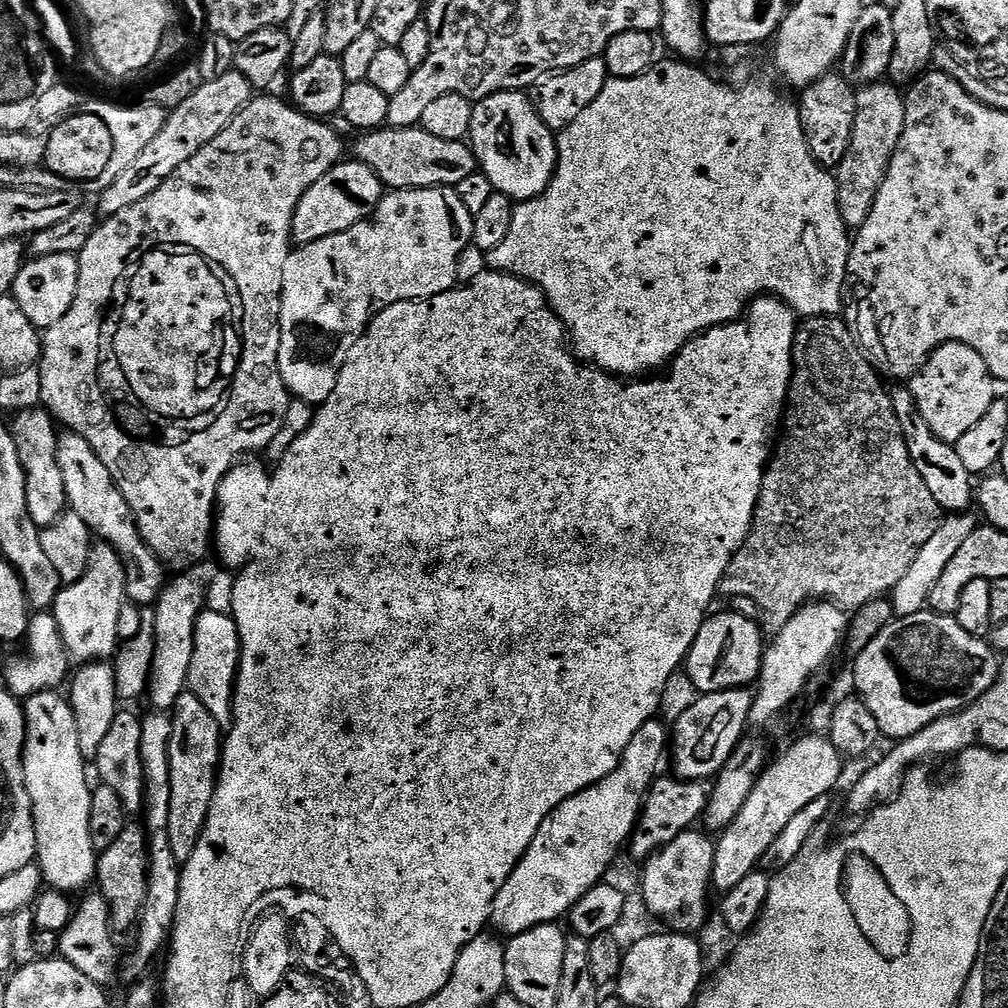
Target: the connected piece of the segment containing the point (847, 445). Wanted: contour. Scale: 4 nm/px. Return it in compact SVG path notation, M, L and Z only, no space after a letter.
M809 316L796 329L792 347L792 381L788 387L788 402L782 417L780 445L777 448L775 445L764 470L752 528L744 539L744 545L732 555L724 577L720 579L719 591L723 595L725 592L725 597L745 595L757 603L760 611L759 623L768 634L780 632L782 626L786 626L786 622L794 618L796 611L809 602L831 602L845 610L855 610L872 600L887 597L898 586L898 582L902 582L906 570L910 570L914 558L918 558L918 550L922 550L922 546L930 542L930 537L934 535L934 530L938 530L942 519L942 509L934 500L934 494L930 494L926 482L922 482L922 474L914 470L910 450L906 450L906 442L902 438L902 426L898 426L898 418L892 409L892 397L889 389L884 389L885 381L881 373L873 368L871 360L864 355L851 327L842 321L840 316Z

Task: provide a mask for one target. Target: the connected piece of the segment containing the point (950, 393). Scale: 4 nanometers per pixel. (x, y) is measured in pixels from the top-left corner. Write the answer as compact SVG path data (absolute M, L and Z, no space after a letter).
M950 342L938 350L927 360L920 371L912 377L910 387L918 402L918 410L922 410L922 418L926 418L930 430L938 434L938 438L955 446L962 434L970 430L982 419L982 414L990 410L990 406L998 399L997 381L993 380L982 354L965 344Z

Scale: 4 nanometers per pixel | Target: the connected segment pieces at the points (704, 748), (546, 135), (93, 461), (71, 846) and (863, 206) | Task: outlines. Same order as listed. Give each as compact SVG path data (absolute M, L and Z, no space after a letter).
M731 688L725 692L706 692L676 720L670 732L671 771L681 780L711 781L724 769L724 763L745 739L744 727L749 727L748 711L752 708L753 693L748 688Z
M523 91L496 92L472 105L472 130L470 143L476 152L479 171L490 178L495 191L506 194L513 202L523 202L538 198L550 186L556 175L556 136L553 129L547 128L536 112L536 105Z
M64 430L58 435L58 464L62 469L62 478L66 481L66 498L70 511L78 514L78 518L82 518L82 522L86 522L86 526L103 543L110 545L120 555L126 574L127 599L141 606L155 605L166 583L165 565L146 546L126 498L122 498L118 486L112 481L110 470L106 470L106 462L94 454L86 438L77 432Z
M56 690L40 692L23 701L24 725L26 726L24 774L36 831L36 860L44 874L44 883L49 889L73 894L72 892L79 893L87 889L93 883L98 850L92 845L90 838L90 802L92 801L92 788L90 783L88 784L90 768L82 750L78 750L78 722L74 722L74 710L69 697L59 696L60 694Z
M892 82L866 84L856 93L850 150L846 150L846 158L842 158L840 165L834 169L838 206L849 230L859 230L866 218L870 218L870 210L874 210L874 198L878 198L878 190L882 190L886 170L890 170L890 158L894 158L894 150L898 150L898 142L902 138L906 122L904 97L905 93Z

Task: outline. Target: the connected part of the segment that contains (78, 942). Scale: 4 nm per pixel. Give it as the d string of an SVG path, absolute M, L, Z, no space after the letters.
M92 890L84 895L79 897L80 904L78 900L73 907L70 922L66 922L66 926L59 933L58 956L59 959L70 962L74 970L86 974L90 982L94 982L99 988L107 989L108 984L115 982L116 976L118 980L118 973L122 968L122 956L116 953L117 937L112 930L112 908L99 890Z

